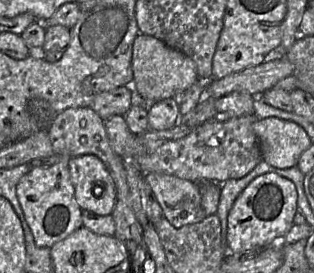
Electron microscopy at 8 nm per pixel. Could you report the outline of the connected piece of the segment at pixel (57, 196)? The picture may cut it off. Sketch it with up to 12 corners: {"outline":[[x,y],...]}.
{"outline":[[68,154],[31,161],[16,195],[34,242],[83,226]]}

